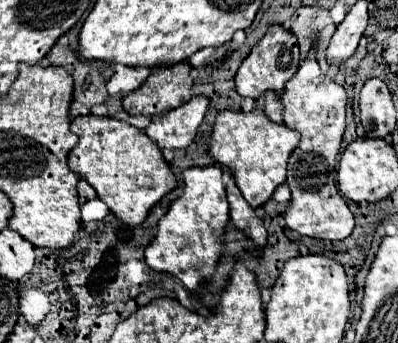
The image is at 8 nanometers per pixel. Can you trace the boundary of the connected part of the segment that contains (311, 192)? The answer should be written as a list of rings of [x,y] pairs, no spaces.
[[[314,49],[300,63],[298,73],[286,83],[282,105],[284,125],[300,133],[300,143],[288,161],[288,187],[292,193],[290,205],[284,213],[286,225],[306,237],[340,241],[346,239],[354,229],[354,215],[338,193],[336,187],[336,155],[340,153],[342,135],[346,129],[346,91],[320,71]]]

